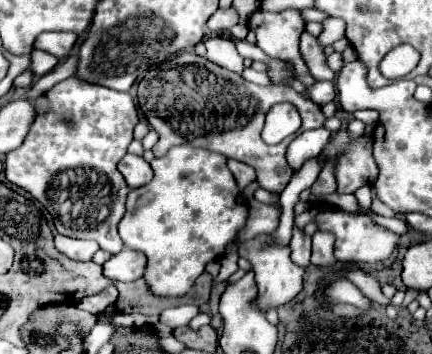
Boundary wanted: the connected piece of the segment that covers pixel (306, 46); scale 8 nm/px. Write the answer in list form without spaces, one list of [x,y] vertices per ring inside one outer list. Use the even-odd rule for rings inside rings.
[[[304,31],[300,37],[299,48],[303,61],[307,63],[311,75],[321,81],[331,81],[335,79],[335,73],[327,67],[327,57],[323,53],[323,45],[319,43],[317,37],[312,36]],[[317,43],[317,45],[315,45]]]

